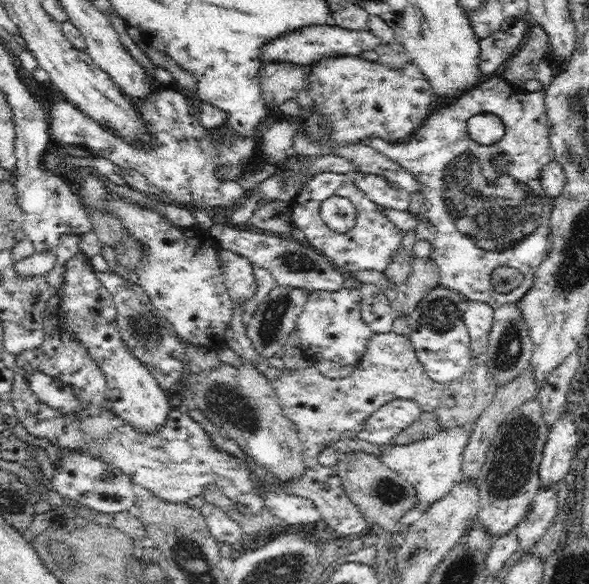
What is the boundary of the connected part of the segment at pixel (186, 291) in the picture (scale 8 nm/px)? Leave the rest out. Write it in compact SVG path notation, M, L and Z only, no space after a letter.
M89 167L77 168L83 181L78 193L82 194L84 204L88 207L98 207L105 211L112 211L124 224L127 233L137 239L144 247L144 259L138 265L138 284L144 288L148 298L156 307L156 314L160 320L170 323L177 335L196 346L204 346L210 350L226 347L225 338L228 335L228 325L232 321L233 303L228 294L223 271L221 270L218 253L220 247L216 242L214 230L201 228L196 224L191 228L175 226L170 220L164 219L159 212L152 208L144 207L136 203L126 203L118 194L108 194L104 188L104 182L98 180L88 170Z

